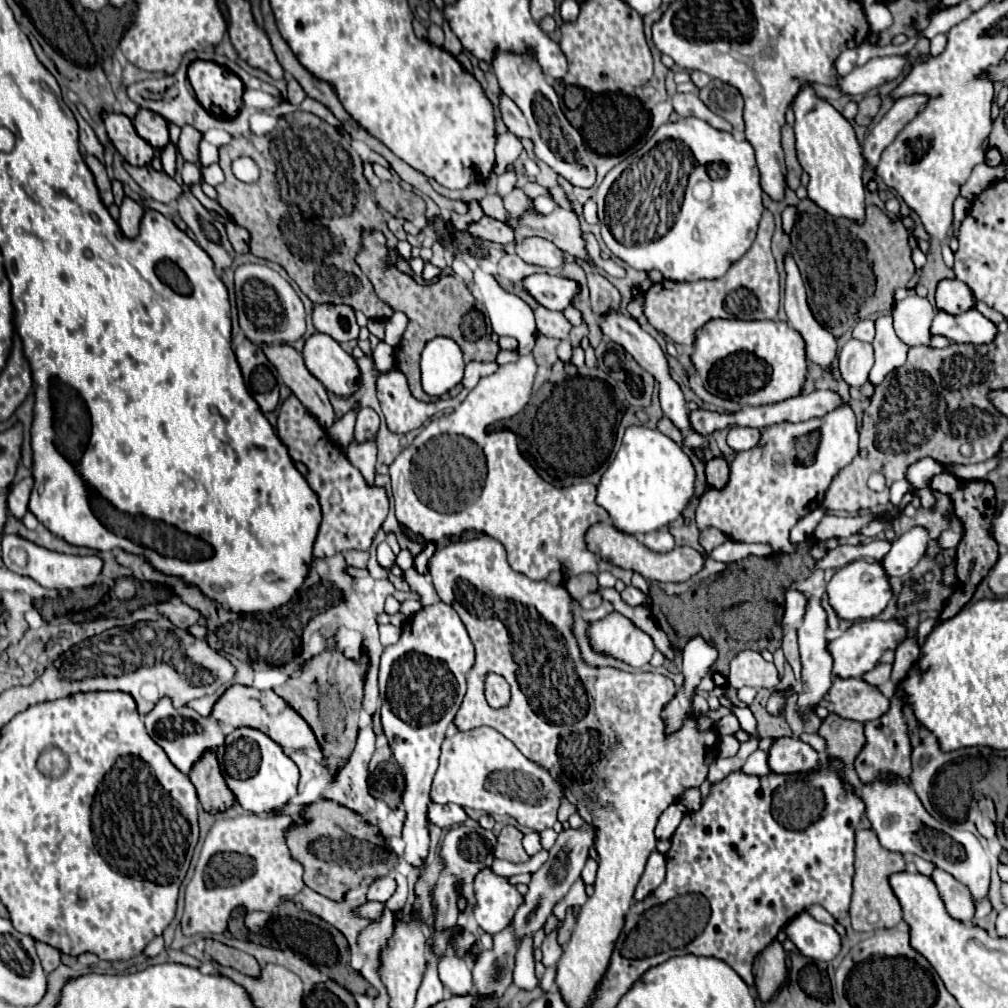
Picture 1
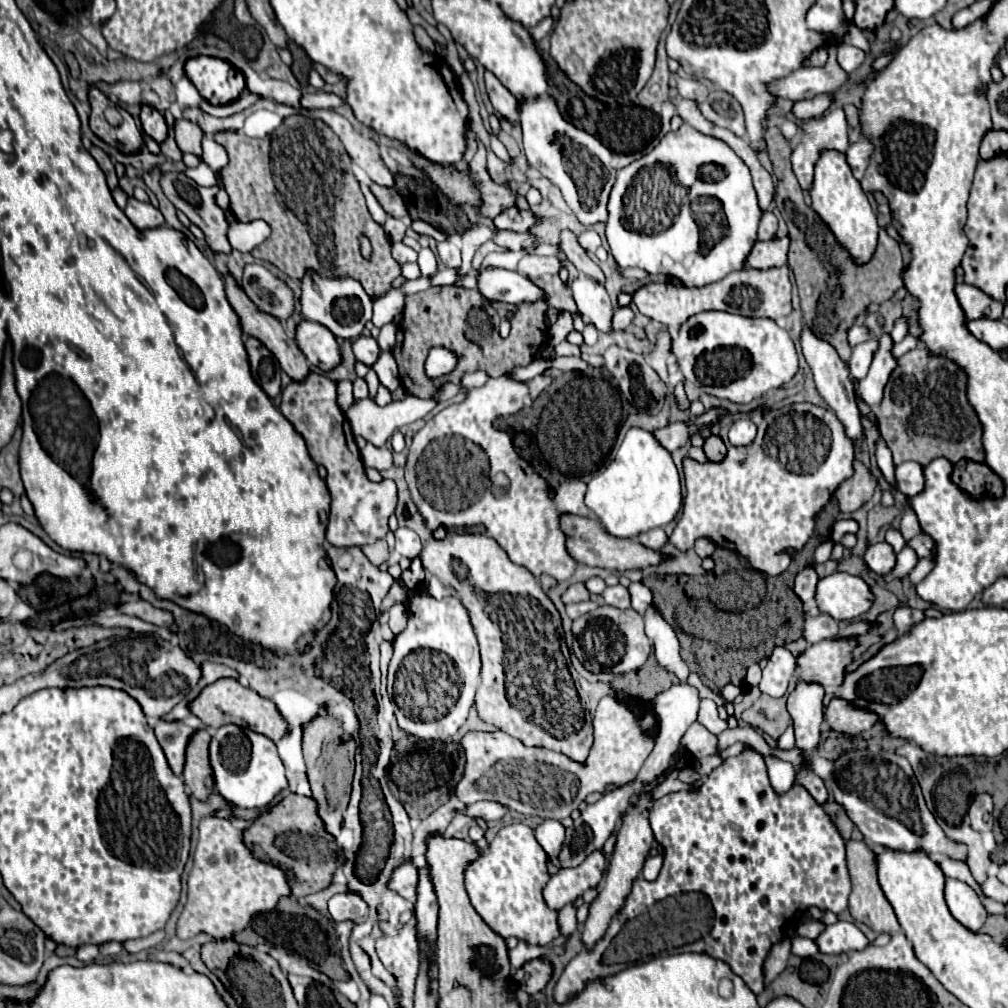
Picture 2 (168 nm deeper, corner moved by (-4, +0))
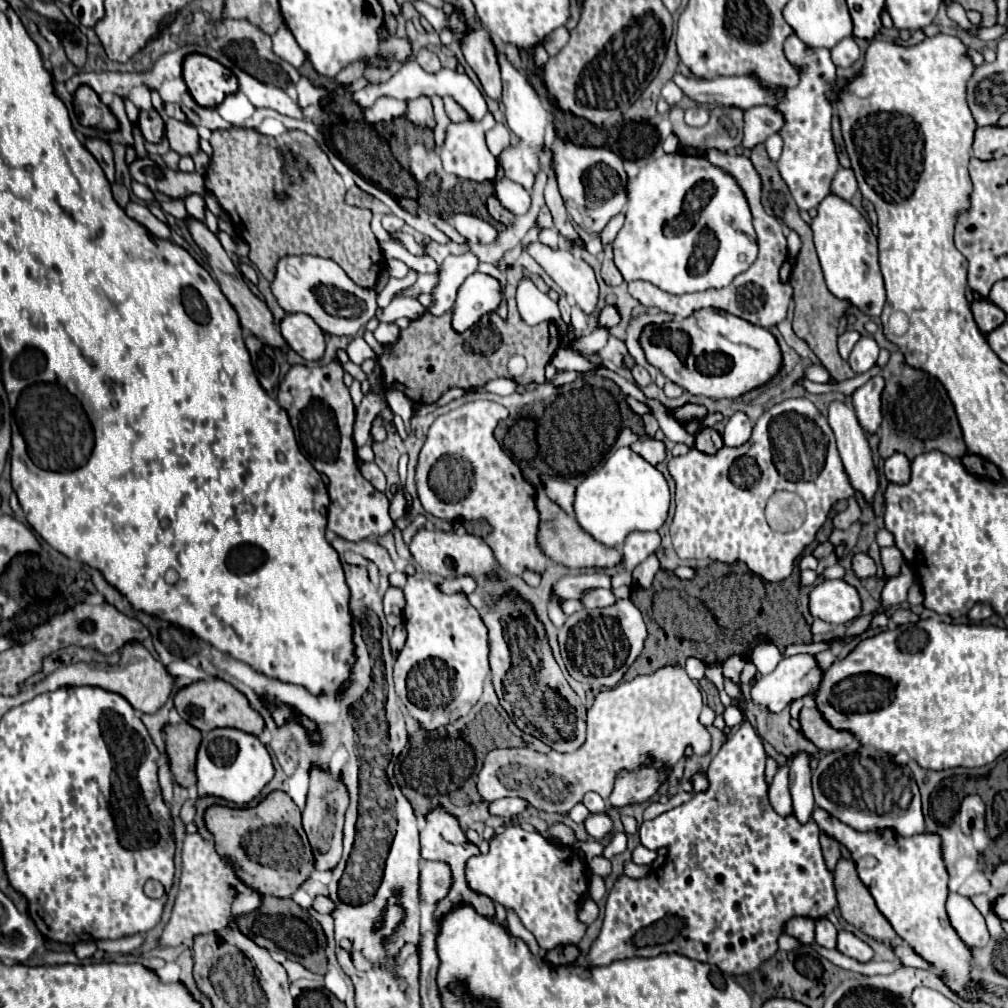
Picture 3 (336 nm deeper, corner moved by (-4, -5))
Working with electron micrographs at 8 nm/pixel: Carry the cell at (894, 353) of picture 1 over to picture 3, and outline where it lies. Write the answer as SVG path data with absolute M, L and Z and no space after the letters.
M883 376L871 378L859 390L853 392L853 408L859 424L865 432L873 434L881 424L881 392L885 388Z

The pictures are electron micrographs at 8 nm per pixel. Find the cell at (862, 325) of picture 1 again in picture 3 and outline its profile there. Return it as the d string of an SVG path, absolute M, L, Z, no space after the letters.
M847 330L847 332L843 332L841 336L839 336L839 354L847 360L849 358L849 354L851 354L851 350L853 350L853 346L855 346L855 342L861 338L861 334L859 332L855 332L855 330Z

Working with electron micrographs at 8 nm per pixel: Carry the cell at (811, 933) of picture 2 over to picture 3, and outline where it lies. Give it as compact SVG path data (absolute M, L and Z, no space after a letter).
M827 918L815 920L815 942L819 946L835 948L835 938L837 938L837 928Z

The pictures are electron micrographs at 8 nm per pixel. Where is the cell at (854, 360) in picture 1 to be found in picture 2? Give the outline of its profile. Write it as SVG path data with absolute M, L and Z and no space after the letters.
M869 339L865 343L859 343L855 349L853 349L853 355L849 359L849 373L853 379L863 379L869 371L869 365L873 361L873 353L877 351L877 341L879 339Z

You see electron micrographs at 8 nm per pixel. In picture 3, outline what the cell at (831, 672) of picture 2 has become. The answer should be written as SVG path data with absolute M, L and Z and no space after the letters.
M795 654L795 656L783 658L771 674L761 676L757 682L753 682L751 700L761 704L761 706L767 706L771 712L781 712L793 700L799 700L799 698L805 698L805 696L815 698L817 692L819 692L821 680L823 680L823 670L819 668L815 656L811 656L811 654Z

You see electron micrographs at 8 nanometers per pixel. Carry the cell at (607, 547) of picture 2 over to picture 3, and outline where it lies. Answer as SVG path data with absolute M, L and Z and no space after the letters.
M537 488L537 508L541 512L541 550L557 564L563 564L567 568L615 568L623 562L623 554L619 550L601 546L601 542L597 542L595 538L589 538L589 534L585 534L585 530L577 526L577 520L573 516L569 516L555 502L551 502L545 494L545 488Z

